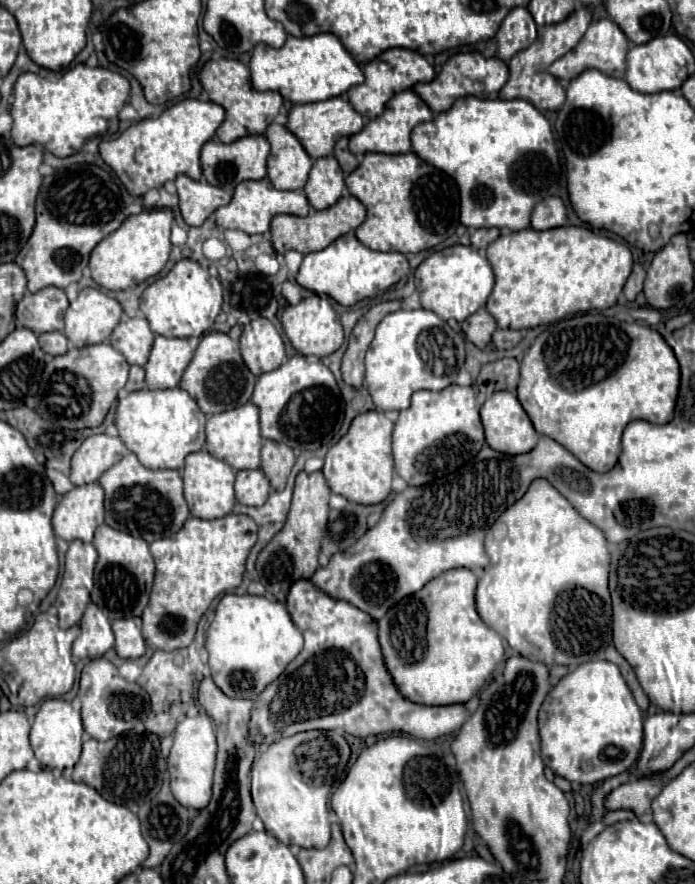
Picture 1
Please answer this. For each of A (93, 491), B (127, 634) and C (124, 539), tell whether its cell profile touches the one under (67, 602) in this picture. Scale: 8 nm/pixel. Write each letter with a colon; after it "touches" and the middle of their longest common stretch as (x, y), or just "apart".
A: touches (81, 540)
B: apart
C: touches (93, 570)

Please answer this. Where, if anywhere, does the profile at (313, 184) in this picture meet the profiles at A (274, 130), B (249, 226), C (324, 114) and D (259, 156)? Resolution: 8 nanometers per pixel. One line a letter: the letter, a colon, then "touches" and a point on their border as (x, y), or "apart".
A: touches (308, 175)
B: touches (306, 198)
C: touches (322, 157)
D: apart

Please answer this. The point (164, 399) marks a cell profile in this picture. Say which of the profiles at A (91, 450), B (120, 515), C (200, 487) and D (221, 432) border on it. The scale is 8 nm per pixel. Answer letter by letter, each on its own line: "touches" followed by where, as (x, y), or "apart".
A: touches (124, 445)
B: touches (149, 467)
C: touches (187, 455)
D: touches (204, 432)

